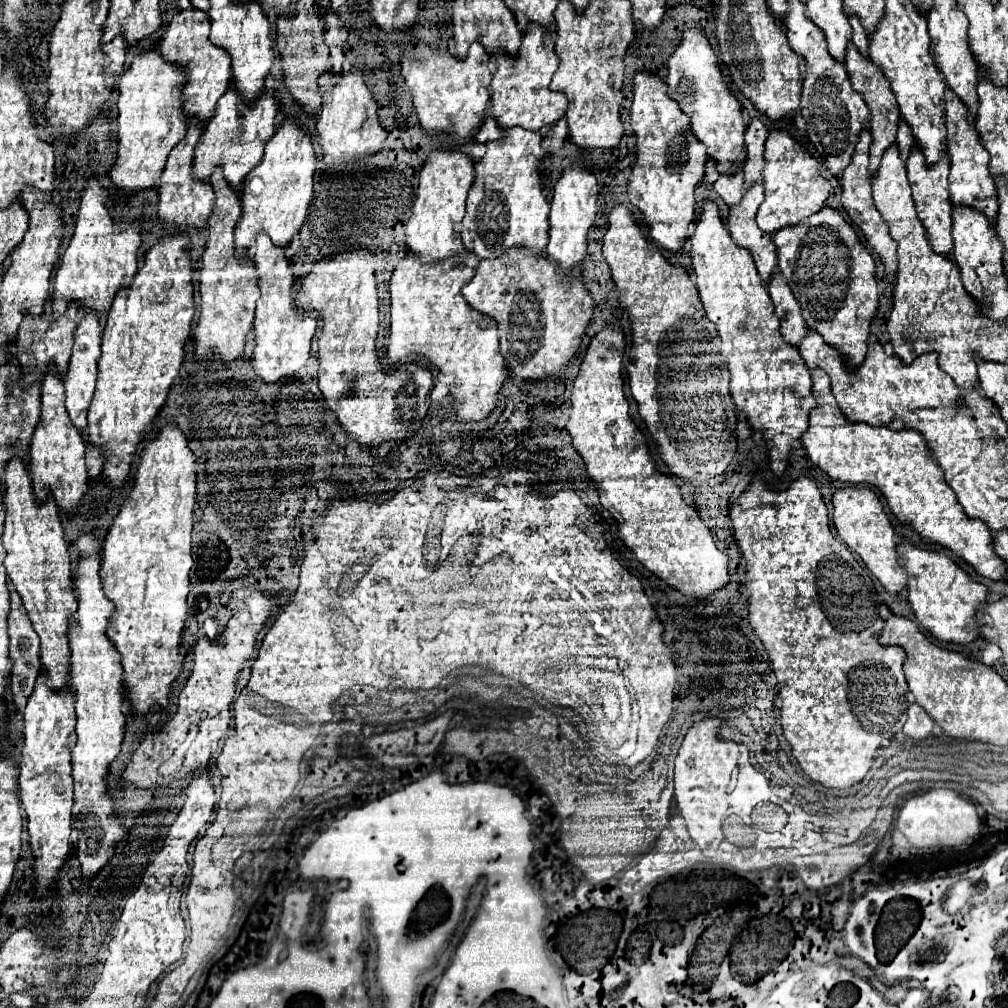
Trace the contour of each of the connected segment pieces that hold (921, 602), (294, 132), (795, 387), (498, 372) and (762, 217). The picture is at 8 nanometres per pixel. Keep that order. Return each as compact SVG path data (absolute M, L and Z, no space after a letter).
M910 541L898 545L898 561L908 573L908 601L920 621L936 639L952 643L970 643L980 637L976 623L976 609L988 597L988 589L976 583L956 561L946 553L920 549Z
M284 119L268 139L260 165L252 169L242 185L244 215L234 231L234 241L240 255L254 245L254 239L260 231L266 231L280 247L286 247L292 241L292 235L302 227L308 205L312 201L312 175L316 159L318 155L312 135L294 119Z
M704 199L700 205L690 253L700 299L722 339L720 353L732 377L730 393L736 409L746 417L752 429L762 431L764 437L772 441L770 467L780 475L786 469L792 441L800 439L806 431L808 413L816 407L810 369L804 365L798 349L792 349L792 345L780 337L780 319L774 315L772 299L756 273L752 255L732 241L720 219L718 205L712 199Z
M468 249L456 253L448 261L436 261L436 265L420 263L416 253L406 251L390 279L390 337L388 337L388 361L408 363L424 361L426 365L452 377L450 393L458 403L468 407L458 407L462 421L480 421L496 407L496 393L506 379L504 357L500 357L496 325L488 321L486 327L480 325L480 313L464 301L460 289L476 273L480 259Z
M772 129L766 139L766 151L764 151L766 167L762 171L764 179L764 203L758 207L756 223L762 231L774 233L786 225L796 225L804 217L816 213L824 207L828 195L830 195L830 181L820 175L820 161L806 151L804 145L800 145L796 139L792 139L790 133L782 129Z

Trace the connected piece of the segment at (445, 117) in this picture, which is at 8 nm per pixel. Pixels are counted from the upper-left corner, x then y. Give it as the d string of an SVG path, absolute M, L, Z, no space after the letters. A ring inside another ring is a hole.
M476 39L470 45L470 53L460 59L456 55L452 57L436 57L436 47L424 45L424 43L404 43L402 49L402 75L406 83L410 85L412 101L420 119L420 125L426 129L426 133L458 133L460 137L468 137L474 127L482 123L486 117L484 107L490 97L490 81L492 73L488 69L490 55L482 47L482 43ZM420 51L422 57L416 57L414 53Z

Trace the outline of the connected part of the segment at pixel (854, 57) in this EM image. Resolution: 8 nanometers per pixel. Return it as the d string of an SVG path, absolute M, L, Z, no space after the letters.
M850 41L848 49L846 49L846 57L844 57L844 65L848 71L848 77L852 81L852 87L864 95L866 105L870 107L870 131L872 131L872 145L870 145L870 173L874 175L878 165L880 165L880 157L884 153L886 147L890 147L892 143L896 143L896 131L898 131L898 119L900 119L900 111L896 105L896 97L890 91L890 81L882 75L882 69L878 65L874 65L874 61L870 57L864 57L856 45Z

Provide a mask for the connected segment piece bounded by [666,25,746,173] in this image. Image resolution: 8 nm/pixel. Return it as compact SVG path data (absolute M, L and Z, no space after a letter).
M700 25L686 29L680 37L678 47L668 59L668 93L678 101L680 109L690 117L690 129L708 149L708 155L718 161L720 173L732 173L734 165L742 165L746 159L744 145L744 119L742 107L728 83L724 81L718 57L710 47L706 33Z

